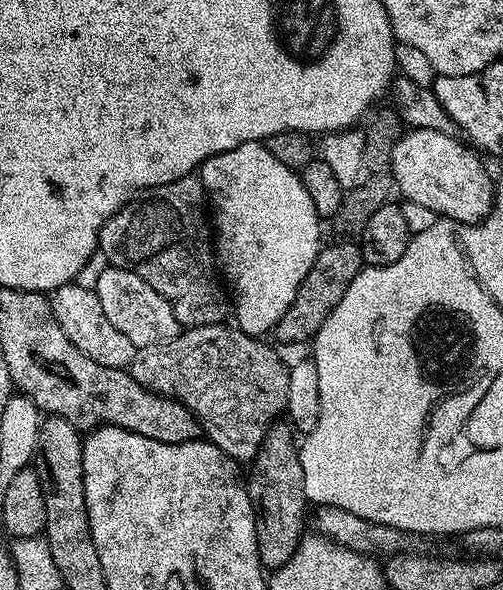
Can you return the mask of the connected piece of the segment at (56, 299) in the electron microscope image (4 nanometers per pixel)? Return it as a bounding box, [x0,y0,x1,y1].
[49,281,136,368]

